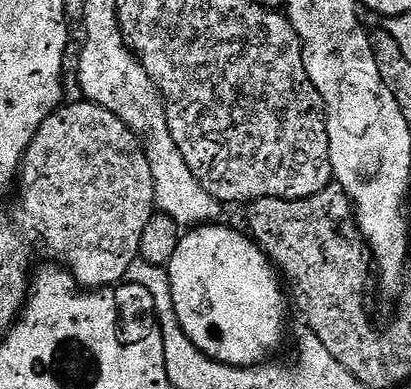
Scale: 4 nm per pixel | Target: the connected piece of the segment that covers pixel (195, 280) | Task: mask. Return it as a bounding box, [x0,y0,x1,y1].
[168,224,288,367]

